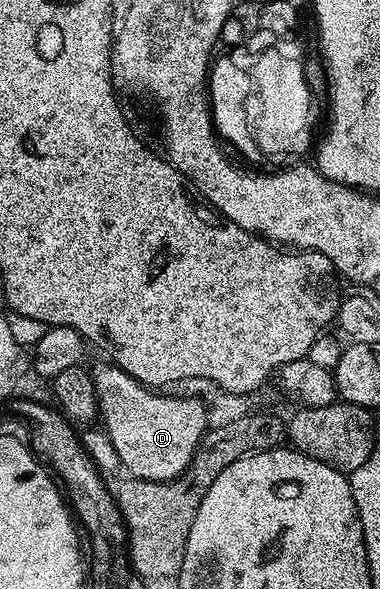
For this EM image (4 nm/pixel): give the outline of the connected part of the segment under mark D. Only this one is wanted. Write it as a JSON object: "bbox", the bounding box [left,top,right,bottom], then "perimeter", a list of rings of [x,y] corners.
{"bbox":[90,362,210,482],"perimeter":[[[113,362],[98,364],[90,372],[95,388],[96,410],[104,422],[103,429],[119,456],[121,467],[131,477],[164,482],[182,474],[199,450],[210,426],[209,409],[190,396],[164,396],[162,392],[141,385],[136,378]]]}

